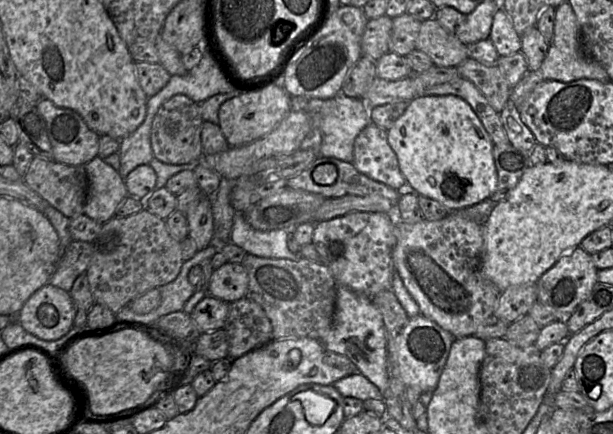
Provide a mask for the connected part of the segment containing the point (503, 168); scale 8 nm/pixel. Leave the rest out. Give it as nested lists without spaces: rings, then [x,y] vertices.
[[[511,143],[493,145],[493,157],[497,171],[497,191],[489,197],[499,202],[516,187],[523,174],[532,166],[530,150],[521,150]]]

